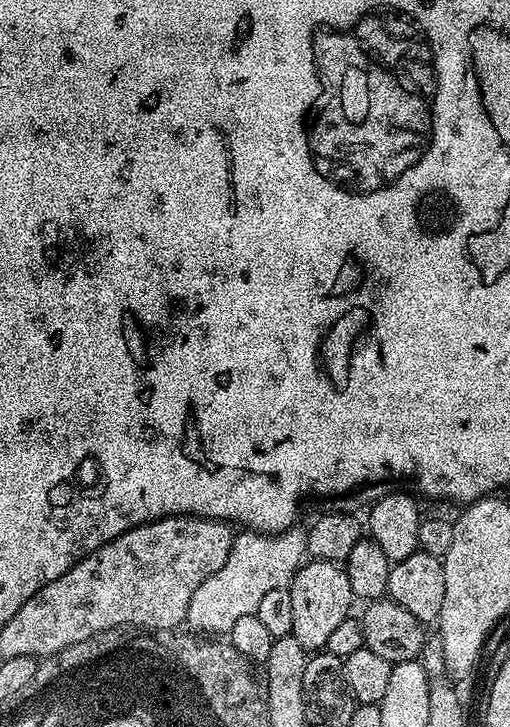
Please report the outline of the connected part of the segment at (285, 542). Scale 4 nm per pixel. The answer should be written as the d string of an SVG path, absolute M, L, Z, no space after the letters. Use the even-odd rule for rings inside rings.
M291 526L285 532L275 534L237 531L232 541L230 558L226 558L226 566L222 566L218 574L210 574L210 578L206 578L206 582L194 590L194 598L190 598L187 627L192 627L196 634L231 633L238 618L256 614L262 597L269 590L291 585L296 571L305 563L307 551L308 533L303 527L300 529L300 526Z

